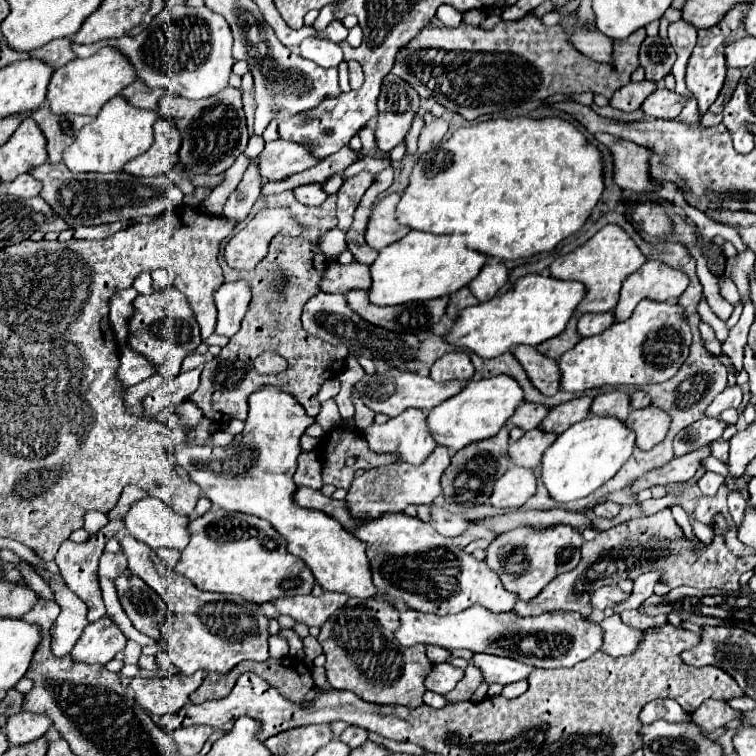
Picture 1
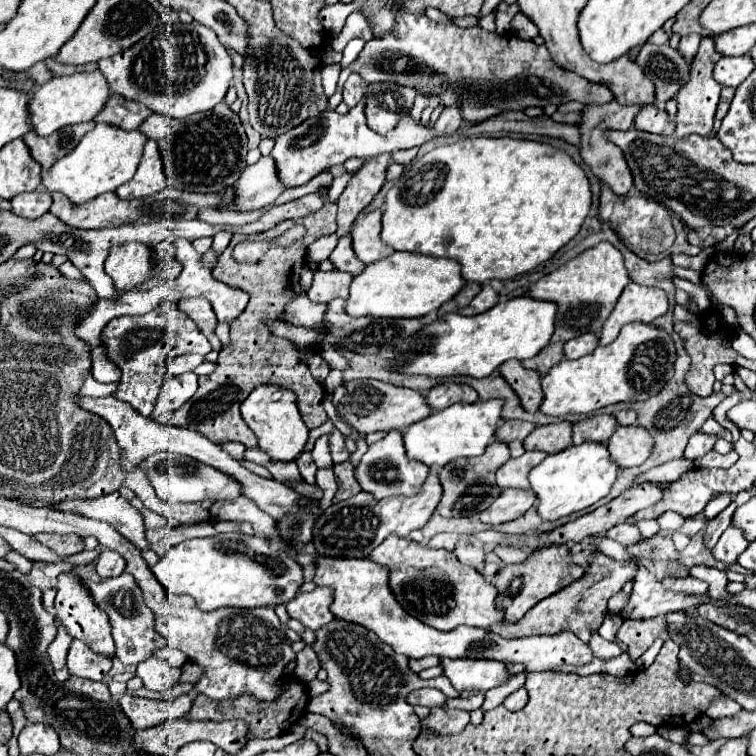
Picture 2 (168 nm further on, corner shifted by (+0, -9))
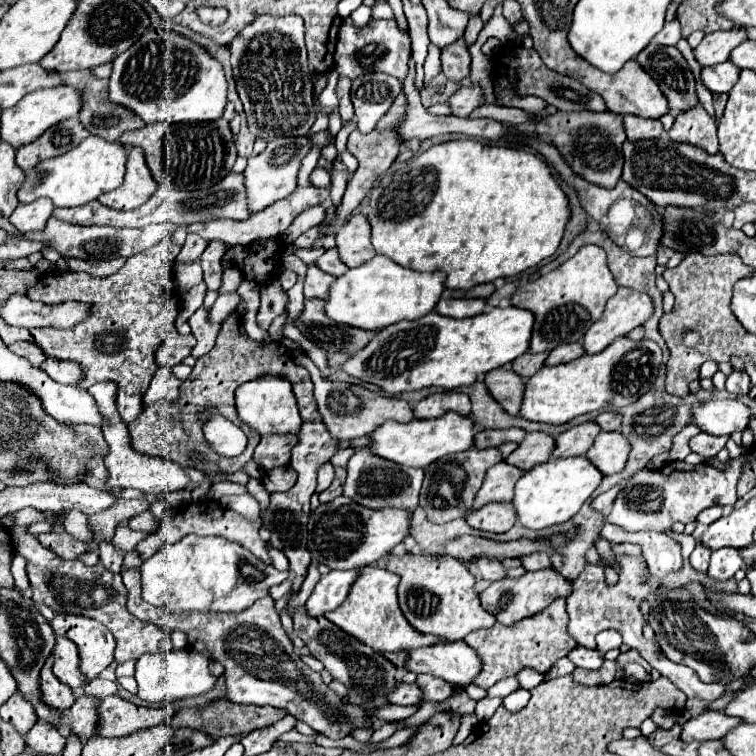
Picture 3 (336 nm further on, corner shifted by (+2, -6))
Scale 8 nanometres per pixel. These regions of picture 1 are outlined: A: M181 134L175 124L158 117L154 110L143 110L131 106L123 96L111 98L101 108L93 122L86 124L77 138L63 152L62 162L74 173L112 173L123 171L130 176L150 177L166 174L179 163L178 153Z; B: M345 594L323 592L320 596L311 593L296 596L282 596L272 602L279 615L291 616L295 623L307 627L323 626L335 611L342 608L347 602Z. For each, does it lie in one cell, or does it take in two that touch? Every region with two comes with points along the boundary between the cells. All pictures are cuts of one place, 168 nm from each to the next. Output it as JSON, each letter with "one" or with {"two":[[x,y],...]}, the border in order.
{"A":{"two":[[158,117],[152,125],[153,139],[150,145],[145,151],[131,159],[122,170]]},"B":"one"}

